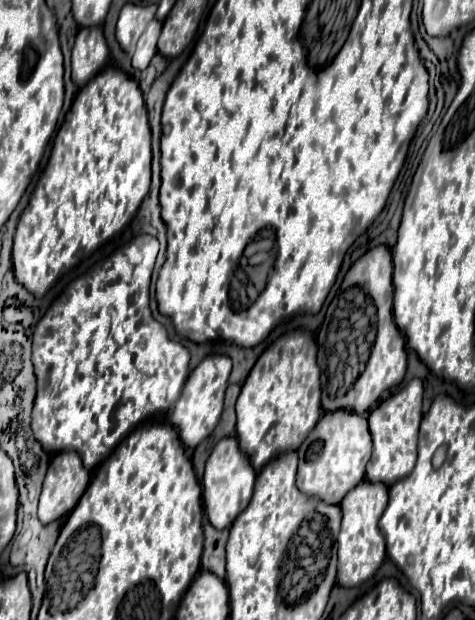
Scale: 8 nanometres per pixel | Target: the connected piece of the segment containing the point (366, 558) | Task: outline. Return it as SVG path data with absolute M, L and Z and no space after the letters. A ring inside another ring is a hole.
M360 481L344 501L340 501L342 509L342 529L338 535L338 583L342 587L356 587L368 577L376 573L380 567L386 545L384 535L378 529L378 519L384 513L388 505L388 487L384 483L372 483L372 481Z

